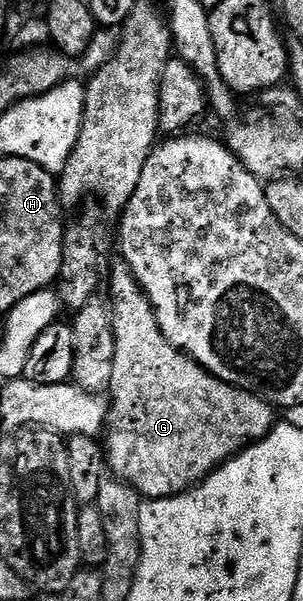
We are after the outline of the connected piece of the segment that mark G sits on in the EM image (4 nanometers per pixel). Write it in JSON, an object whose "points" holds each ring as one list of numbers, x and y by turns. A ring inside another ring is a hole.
{"points":[[114,265,107,278,108,286,115,332,115,368,107,391,107,433,103,438,107,466,122,482,135,487,142,499,174,498,205,481,228,458,267,437,275,425,275,410,262,398,208,374,193,358,173,347,163,336,153,305,141,293,128,266]]}

